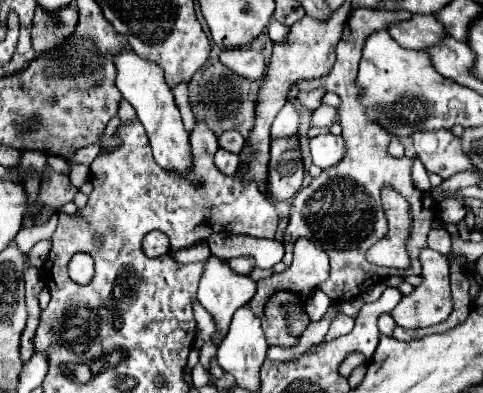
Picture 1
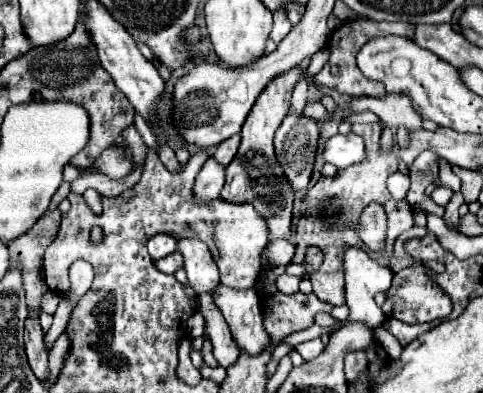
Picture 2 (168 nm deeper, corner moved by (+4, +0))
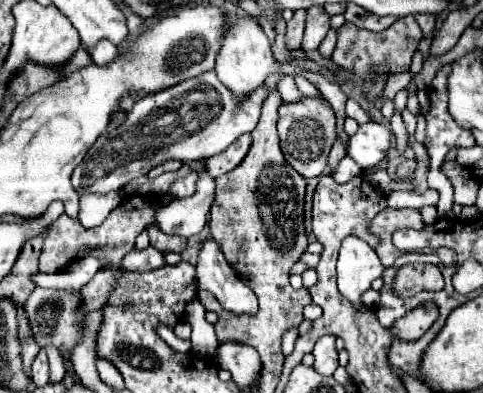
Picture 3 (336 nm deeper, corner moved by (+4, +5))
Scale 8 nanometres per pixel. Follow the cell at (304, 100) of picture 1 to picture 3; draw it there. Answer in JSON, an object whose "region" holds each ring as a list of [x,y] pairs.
{"region":[[[347,99],[347,105],[345,105],[345,113],[349,115],[349,117],[353,117],[359,125],[361,123],[367,123],[369,121],[369,115],[367,115],[367,111],[355,101],[355,99]]]}

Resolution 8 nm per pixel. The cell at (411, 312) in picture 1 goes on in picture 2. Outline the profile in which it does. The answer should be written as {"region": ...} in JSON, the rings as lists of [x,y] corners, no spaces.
{"region":[[[415,264],[409,268],[403,268],[393,276],[393,284],[387,290],[387,300],[381,306],[385,316],[399,318],[407,324],[421,324],[421,322],[433,322],[437,318],[447,318],[451,314],[451,300],[441,288],[437,288],[433,282],[427,280],[427,268],[423,264]]]}

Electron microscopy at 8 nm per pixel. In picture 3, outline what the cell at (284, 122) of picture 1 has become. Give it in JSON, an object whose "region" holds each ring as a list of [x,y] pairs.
{"region":[[[323,7],[307,9],[307,25],[305,25],[305,37],[301,49],[305,53],[315,51],[325,39],[327,31],[329,31],[329,15],[323,11]]]}

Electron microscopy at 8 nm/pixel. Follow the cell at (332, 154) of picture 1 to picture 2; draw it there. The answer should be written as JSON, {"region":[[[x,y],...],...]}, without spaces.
{"region":[[[337,134],[325,146],[325,162],[335,164],[337,168],[347,168],[349,164],[359,164],[365,160],[365,142],[357,134]]]}

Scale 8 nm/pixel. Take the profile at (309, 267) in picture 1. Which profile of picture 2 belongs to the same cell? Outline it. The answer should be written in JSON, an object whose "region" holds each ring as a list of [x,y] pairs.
{"region":[[[311,248],[309,252],[307,252],[307,258],[305,258],[305,268],[307,268],[307,274],[303,276],[303,278],[309,278],[309,274],[313,272],[313,268],[319,268],[319,264],[321,264],[321,252],[317,250],[317,248]]]}

